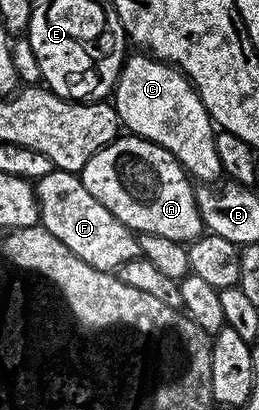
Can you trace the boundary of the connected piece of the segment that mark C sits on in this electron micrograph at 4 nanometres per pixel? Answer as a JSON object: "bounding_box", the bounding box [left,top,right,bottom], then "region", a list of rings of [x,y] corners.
{"bounding_box":[114,53,222,185],"region":[[[147,53],[136,54],[140,55],[129,54],[125,58],[124,67],[120,70],[120,76],[116,82],[114,106],[121,124],[131,134],[137,135],[139,139],[149,139],[162,145],[162,149],[169,151],[193,180],[204,185],[215,184],[222,175],[218,161],[218,149],[216,148],[217,128],[208,115],[206,105],[202,105],[202,101],[195,89],[192,88],[190,80],[181,71],[176,70],[171,63],[163,63],[161,59],[153,59]]]}

